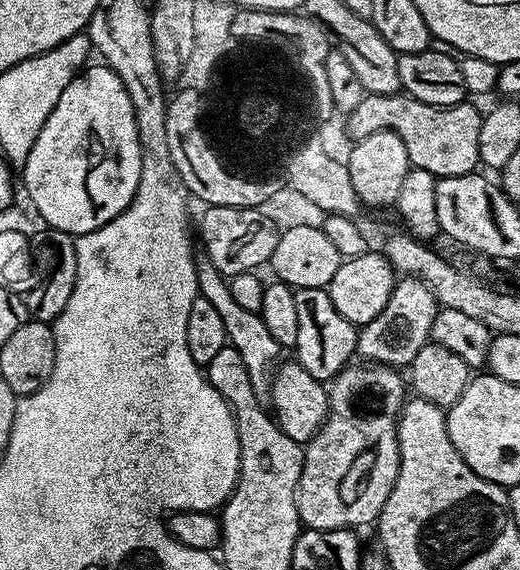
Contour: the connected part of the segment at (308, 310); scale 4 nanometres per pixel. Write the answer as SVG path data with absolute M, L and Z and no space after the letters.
M301 288L295 293L297 302L297 342L293 352L297 354L297 363L305 366L313 378L329 382L338 372L352 363L357 352L357 328L350 324L341 314L337 314L337 306L333 306L333 298L327 293L326 288Z

